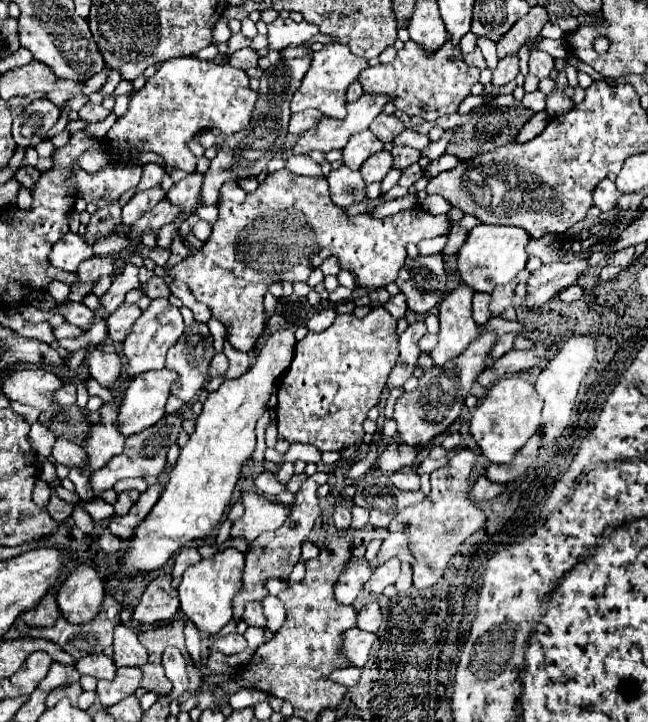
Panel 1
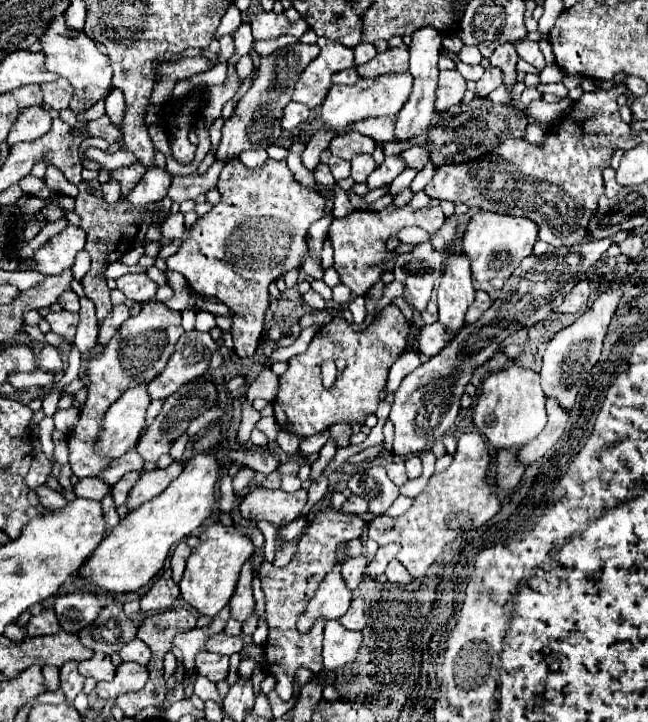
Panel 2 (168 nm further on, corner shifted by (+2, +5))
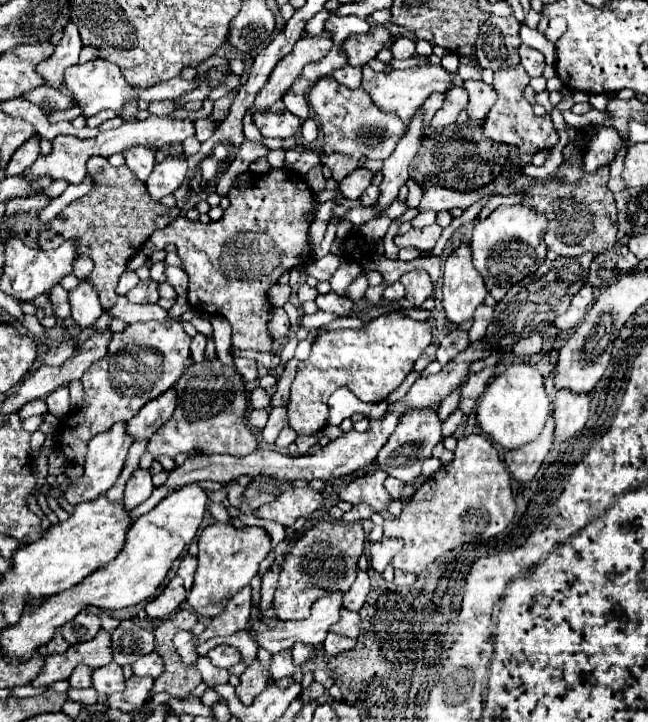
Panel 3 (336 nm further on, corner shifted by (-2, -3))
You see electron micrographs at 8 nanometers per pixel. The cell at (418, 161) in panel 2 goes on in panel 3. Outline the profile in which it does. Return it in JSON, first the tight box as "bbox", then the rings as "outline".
{"bbox":[406,178,424,206],"outline":[[[408,178],[406,188],[408,188],[408,200],[406,200],[406,204],[408,204],[408,206],[418,206],[418,204],[420,204],[420,200],[422,200],[422,194],[424,194],[422,184],[418,184],[416,180]]]}

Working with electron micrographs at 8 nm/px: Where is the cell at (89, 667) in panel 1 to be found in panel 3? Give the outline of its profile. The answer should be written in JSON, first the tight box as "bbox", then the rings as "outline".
{"bbox":[92,662,124,694],"outline":[[[110,662],[98,670],[92,672],[92,684],[98,690],[98,694],[114,694],[124,690],[124,678],[122,668],[116,662]]]}

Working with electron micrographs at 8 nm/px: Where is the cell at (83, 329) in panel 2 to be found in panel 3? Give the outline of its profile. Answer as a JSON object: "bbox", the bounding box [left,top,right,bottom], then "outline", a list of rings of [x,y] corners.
{"bbox":[68,278,104,330],"outline":[[[86,278],[80,282],[80,286],[76,290],[70,290],[68,294],[70,294],[70,306],[72,306],[74,322],[78,324],[80,330],[90,328],[96,322],[96,318],[100,318],[100,314],[104,312],[100,308],[96,290],[90,286],[90,282]]]}

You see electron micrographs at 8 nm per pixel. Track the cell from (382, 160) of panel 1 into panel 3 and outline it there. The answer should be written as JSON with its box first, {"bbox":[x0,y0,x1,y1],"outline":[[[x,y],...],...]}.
{"bbox":[338,168,374,200],"outline":[[[358,168],[356,172],[348,174],[348,176],[340,182],[340,186],[338,186],[338,188],[342,190],[344,198],[356,200],[356,198],[360,198],[360,196],[362,196],[362,192],[370,186],[372,176],[374,176],[374,172],[372,172],[372,170],[368,170],[368,168]]]}

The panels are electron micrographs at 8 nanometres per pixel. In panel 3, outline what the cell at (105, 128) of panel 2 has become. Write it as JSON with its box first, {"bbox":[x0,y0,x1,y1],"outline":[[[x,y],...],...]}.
{"bbox":[124,146,154,180],"outline":[[[132,146],[128,150],[124,150],[124,158],[126,158],[126,166],[140,178],[146,180],[154,168],[154,152],[150,148],[144,146]]]}

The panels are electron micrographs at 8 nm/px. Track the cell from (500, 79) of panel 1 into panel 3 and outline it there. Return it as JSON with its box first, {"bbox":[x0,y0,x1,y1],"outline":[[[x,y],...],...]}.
{"bbox":[464,80,496,120],"outline":[[[468,80],[464,82],[464,88],[470,94],[470,102],[466,106],[466,112],[472,120],[482,120],[486,118],[486,114],[490,112],[490,108],[496,102],[496,90],[492,84],[486,82],[476,82],[476,80]]]}

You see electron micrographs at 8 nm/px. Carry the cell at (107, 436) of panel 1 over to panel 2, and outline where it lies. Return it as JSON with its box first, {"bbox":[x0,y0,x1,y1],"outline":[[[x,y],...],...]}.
{"bbox":[68,304,184,478],"outline":[[[146,304],[138,316],[128,318],[116,336],[104,346],[104,350],[88,360],[86,376],[88,376],[88,400],[80,410],[80,422],[76,428],[68,434],[68,448],[70,448],[70,466],[74,476],[86,478],[96,476],[102,470],[110,466],[108,458],[102,458],[94,452],[96,432],[100,430],[100,422],[104,418],[104,412],[110,408],[112,402],[116,402],[132,384],[144,384],[152,382],[168,364],[172,350],[178,342],[178,338],[184,334],[184,328],[180,326],[180,312],[170,310],[164,304]]]}

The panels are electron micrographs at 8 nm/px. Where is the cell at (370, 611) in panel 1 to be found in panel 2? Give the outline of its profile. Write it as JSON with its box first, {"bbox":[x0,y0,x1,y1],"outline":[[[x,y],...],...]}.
{"bbox":[340,598,366,630],"outline":[[[354,598],[350,602],[348,612],[340,618],[340,624],[348,630],[362,630],[366,624],[366,616],[364,616],[364,600],[362,598]]]}

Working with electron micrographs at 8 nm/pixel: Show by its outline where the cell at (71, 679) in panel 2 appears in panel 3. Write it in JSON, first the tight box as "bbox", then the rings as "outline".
{"bbox":[68,666,92,688],"outline":[[[76,666],[72,676],[68,678],[68,682],[72,688],[90,688],[92,686],[90,674],[92,674],[92,670],[88,666]]]}

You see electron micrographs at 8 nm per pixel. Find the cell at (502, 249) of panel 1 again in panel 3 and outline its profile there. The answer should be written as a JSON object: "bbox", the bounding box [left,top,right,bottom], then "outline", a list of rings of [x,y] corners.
{"bbox":[470,204,548,288],"outline":[[[516,204],[516,206],[496,208],[488,218],[480,220],[474,226],[470,248],[472,248],[474,266],[484,278],[486,286],[510,288],[516,282],[520,282],[524,276],[536,272],[536,268],[546,258],[546,244],[542,240],[546,232],[546,224],[548,220],[544,220],[544,216]]]}

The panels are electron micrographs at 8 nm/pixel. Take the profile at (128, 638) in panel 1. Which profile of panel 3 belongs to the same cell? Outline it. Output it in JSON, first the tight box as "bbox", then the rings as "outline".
{"bbox":[132,652,164,678],"outline":[[[150,652],[148,656],[138,658],[132,664],[132,670],[134,670],[136,676],[154,676],[154,678],[158,678],[164,672],[164,664],[162,664],[162,660],[156,652]]]}

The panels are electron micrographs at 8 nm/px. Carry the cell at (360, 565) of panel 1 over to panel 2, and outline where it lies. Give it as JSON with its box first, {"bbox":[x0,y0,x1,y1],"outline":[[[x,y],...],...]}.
{"bbox":[298,564,352,632],"outline":[[[340,564],[328,572],[328,576],[320,582],[320,588],[314,592],[312,600],[308,600],[308,608],[298,618],[298,632],[310,632],[314,622],[324,620],[336,620],[346,614],[352,600],[352,592],[346,588],[344,578],[340,574]]]}

